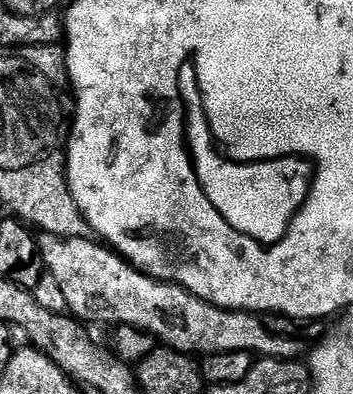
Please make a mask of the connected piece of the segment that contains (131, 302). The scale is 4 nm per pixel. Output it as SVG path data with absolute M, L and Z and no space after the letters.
M39 233L37 240L46 276L57 279L65 295L67 313L84 323L139 329L150 333L166 348L192 355L245 351L259 359L272 357L278 361L298 361L304 356L298 336L269 331L262 316L222 309L179 285L154 281L106 244L88 236L54 237Z

